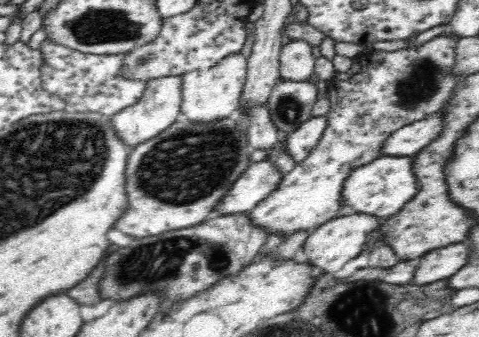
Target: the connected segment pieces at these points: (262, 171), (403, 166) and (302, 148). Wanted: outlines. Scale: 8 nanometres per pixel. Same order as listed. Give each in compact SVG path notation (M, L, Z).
M268 158L253 162L249 169L234 183L224 198L217 214L251 212L270 193L281 185L286 176L284 168L277 161Z
M388 154L357 168L345 184L349 206L360 212L373 212L380 217L393 217L421 191L421 179L416 173L418 156Z
M328 113L314 115L288 134L287 144L289 145L287 148L294 155L296 161L305 160L318 146L328 123Z

